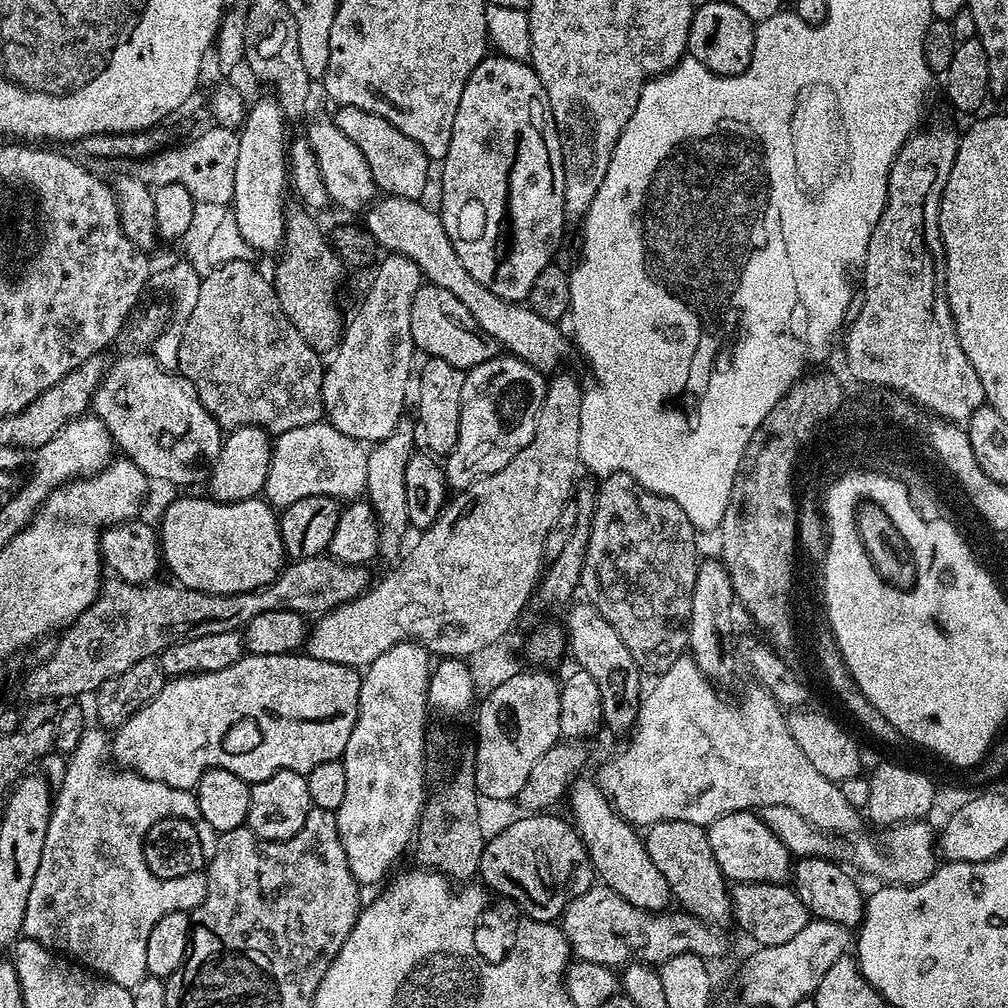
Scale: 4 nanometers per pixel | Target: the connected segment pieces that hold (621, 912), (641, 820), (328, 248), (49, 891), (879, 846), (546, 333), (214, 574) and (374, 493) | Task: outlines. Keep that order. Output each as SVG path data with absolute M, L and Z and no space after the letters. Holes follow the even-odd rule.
M596 882L564 907L562 927L564 936L568 940L571 955L576 960L585 960L586 962L607 966L617 966L616 964L624 966L629 962L659 966L678 954L703 956L705 960L712 962L715 961L715 956L720 956L727 950L728 936L724 933L723 927L706 924L697 916L691 916L690 913L683 910L672 911L668 910L663 914L647 912L645 908L639 908L630 902L626 902L626 898L622 898L622 894L614 894L614 890L610 890L604 883Z
M688 654L679 656L674 662L674 666L670 666L670 670L659 673L655 677L655 680L656 685L649 692L647 689L643 693L640 701L640 709L636 715L636 726L630 736L632 741L625 746L624 752L610 757L601 766L600 777L598 777L600 789L611 800L612 807L615 808L616 813L627 824L633 826L641 826L640 824L651 826L663 820L681 820L682 822L694 822L701 826L707 826L713 824L717 816L725 816L731 812L759 810L765 804L769 804L770 806L790 806L790 810L798 810L798 814L802 814L802 818L806 818L815 828L820 828L822 831L836 838L839 838L839 836L848 836L851 832L859 830L861 813L854 806L850 806L850 802L846 802L846 797L842 795L839 783L834 780L827 780L822 774L818 774L818 770L814 770L814 766L808 761L806 754L802 754L802 750L798 750L798 742L794 742L794 734L790 734L790 726L788 725L788 716L785 709L777 704L776 699L766 689L759 686L752 686L752 689L737 704L731 704L730 701L723 700L716 693L717 685L704 676L702 670L698 670L698 666L692 661L691 655Z
M289 211L284 217L284 242L279 253L280 261L276 264L276 273L271 273L272 286L276 290L276 297L290 322L294 322L294 330L306 338L312 349L321 354L328 354L340 343L340 337L346 327L345 317L340 317L340 304L336 301L336 291L340 288L340 275L346 272L345 265L341 264L338 254L332 249L331 239L316 225L311 211Z
M100 726L88 727L82 742L67 757L68 769L54 796L42 862L38 862L38 874L34 874L34 886L30 886L30 902L26 902L23 935L57 954L67 953L96 975L131 990L148 975L146 942L150 942L150 930L162 914L191 913L204 901L208 861L214 858L218 834L202 818L191 791L147 780L131 770L115 772L112 759L109 733ZM162 826L190 826L196 840L176 840L178 828L166 828L172 838L160 840Z
M913 820L907 824L894 824L887 829L884 840L860 840L853 850L852 856L856 864L864 872L877 876L880 882L892 886L907 886L921 884L932 876L932 871L938 867L938 836L928 822Z
M385 195L363 213L362 223L385 253L410 258L427 283L442 286L442 290L450 290L450 294L454 294L454 298L458 298L458 302L462 302L462 306L474 314L474 322L478 322L478 326L482 326L482 330L486 330L486 334L490 334L490 338L494 338L505 353L525 360L545 374L555 373L563 365L560 363L568 356L570 340L566 332L564 337L561 325L555 320L534 314L527 303L498 298L498 294L486 290L482 282L474 282L470 270L462 266L446 234L439 211L432 209L431 212L420 200Z
M184 496L165 510L158 535L163 563L176 575L175 583L199 592L225 596L265 588L286 564L277 513L264 498L222 504L211 498Z
M407 422L401 423L385 440L375 441L367 449L366 499L380 523L380 556L392 561L401 555L405 547L404 535L410 532L406 510L406 462L410 462L414 451L412 432L414 436L413 425L411 428Z

